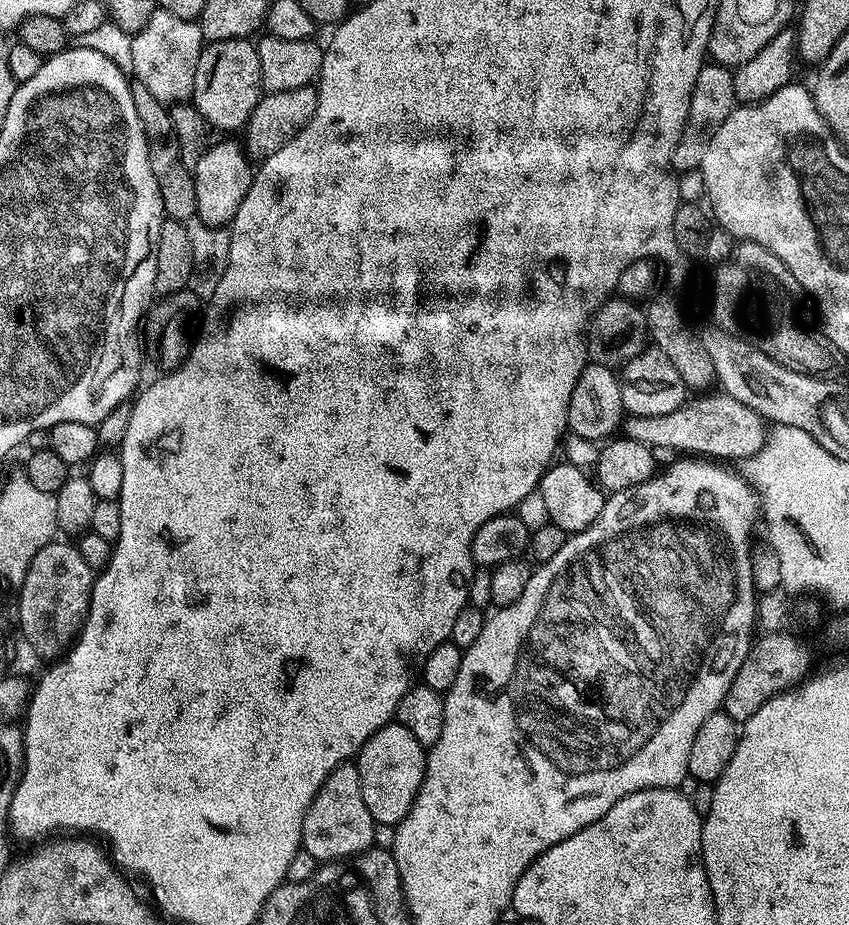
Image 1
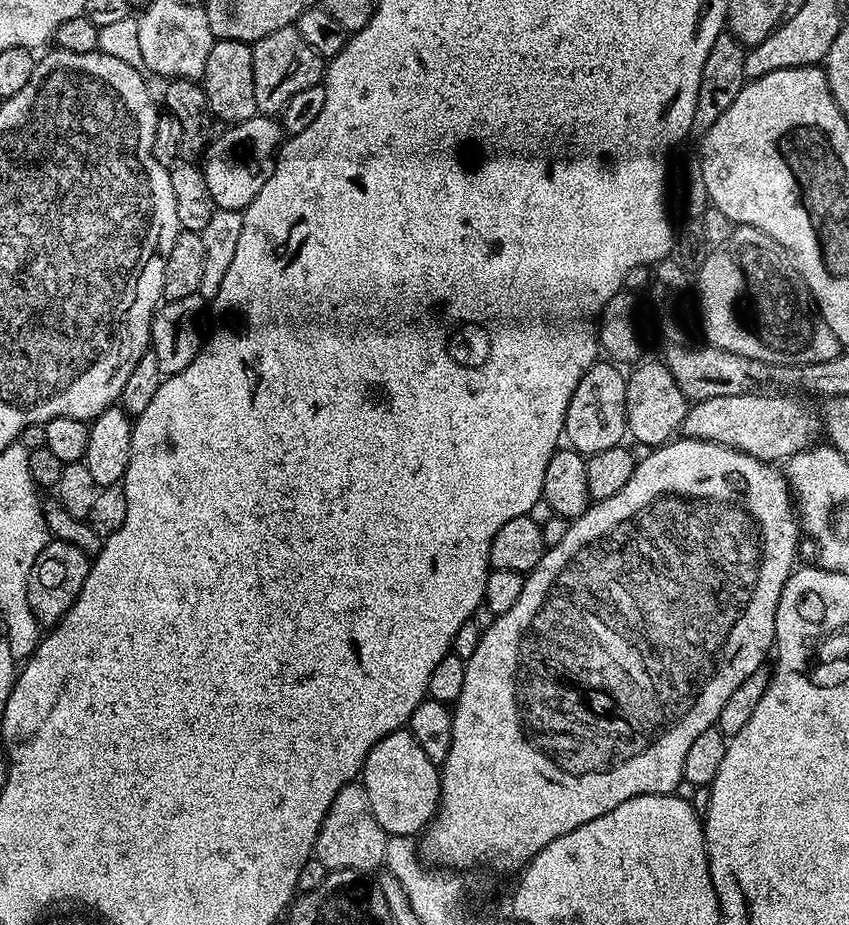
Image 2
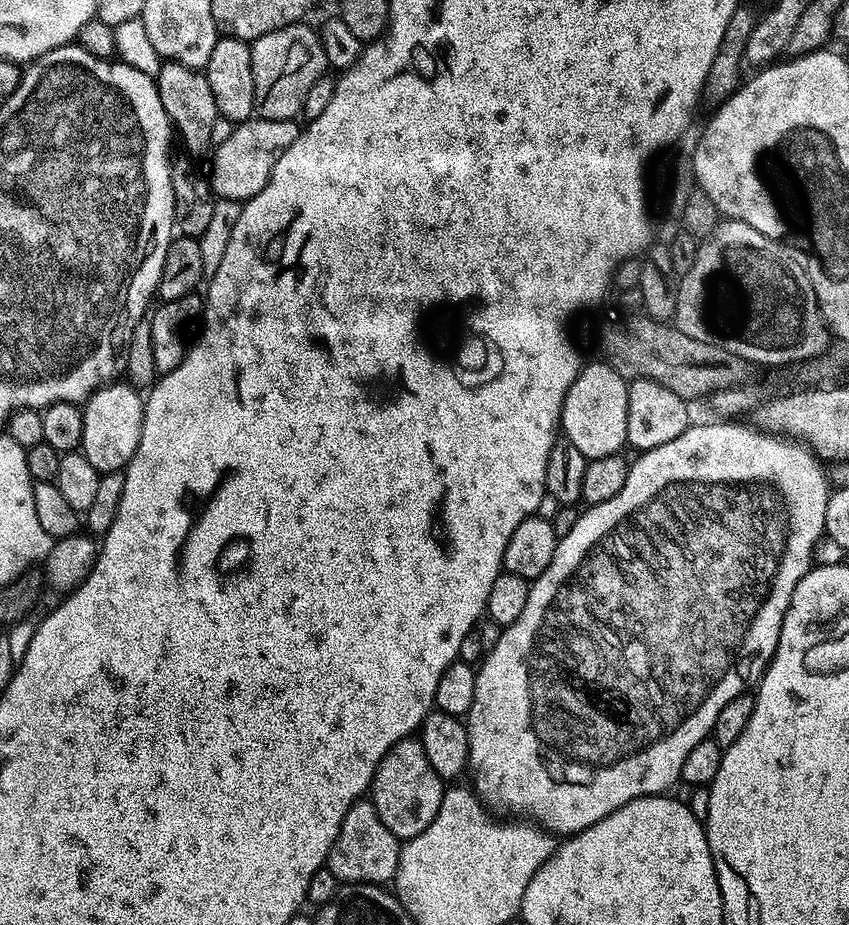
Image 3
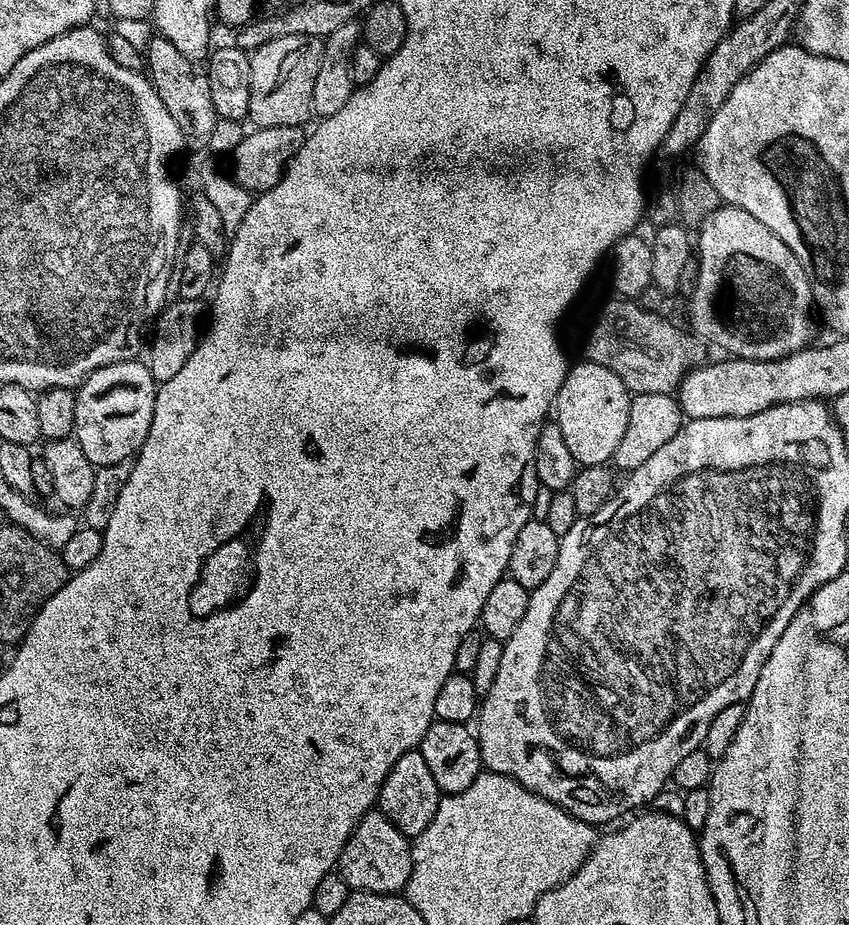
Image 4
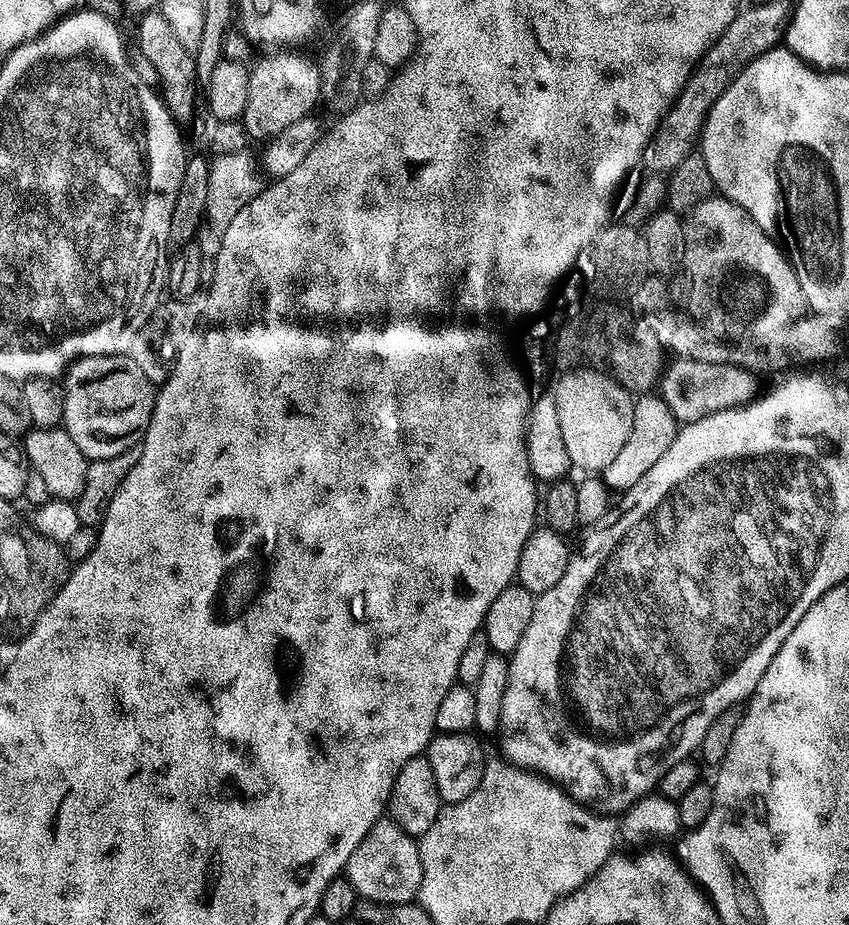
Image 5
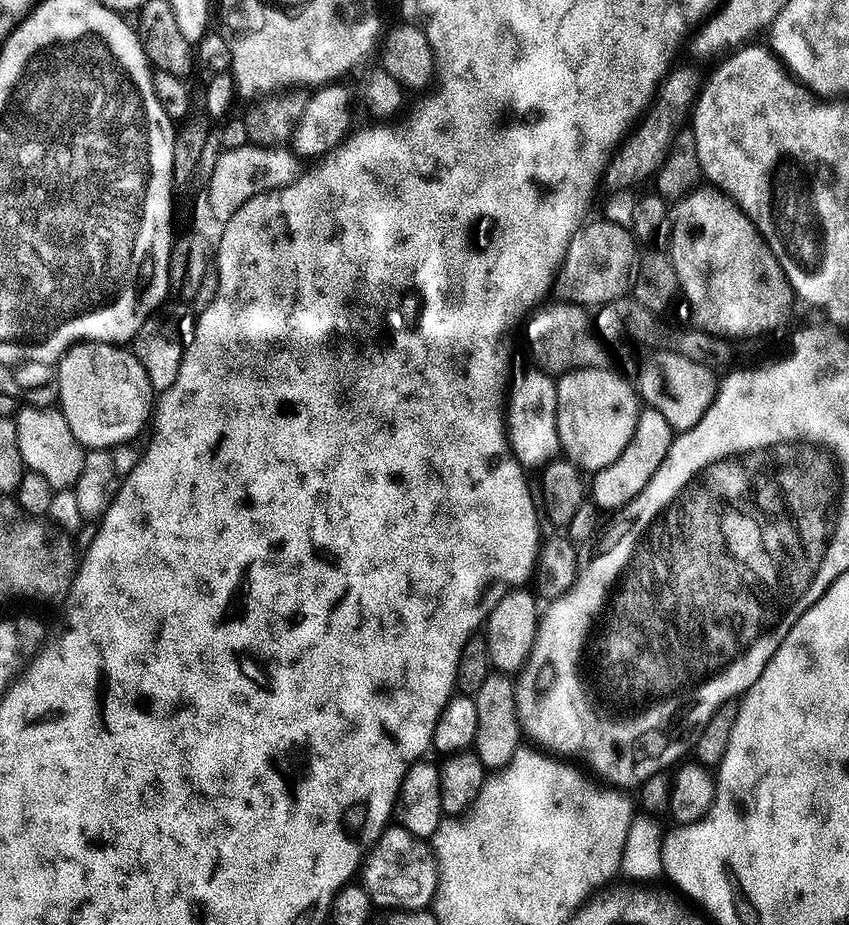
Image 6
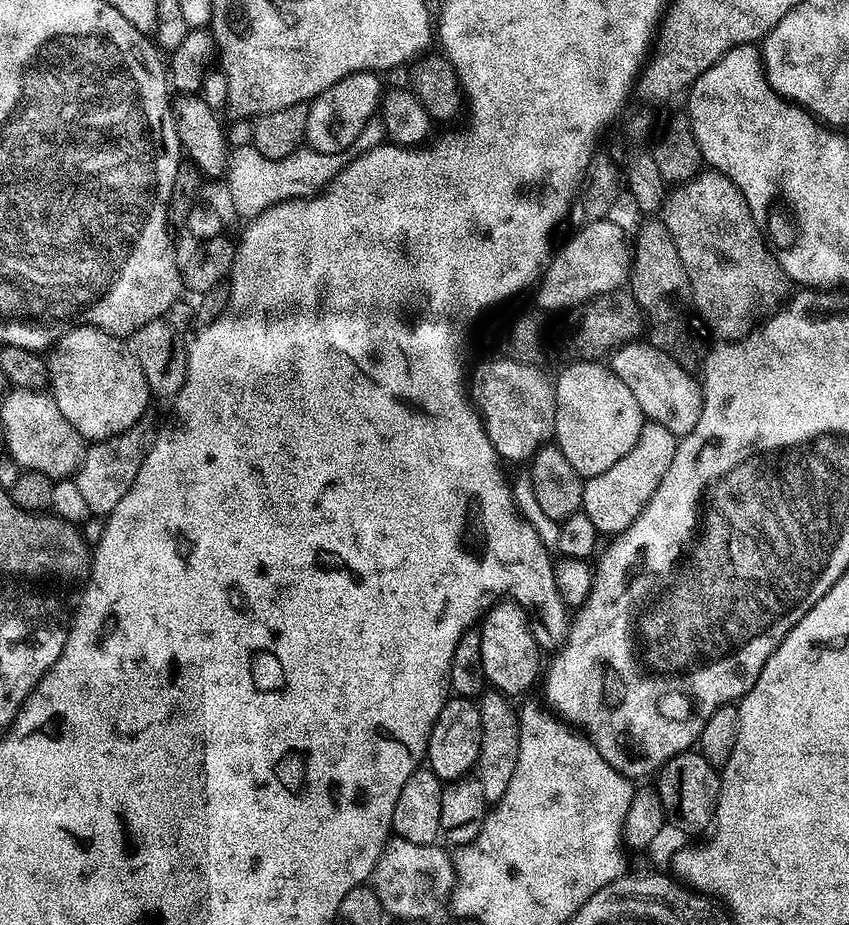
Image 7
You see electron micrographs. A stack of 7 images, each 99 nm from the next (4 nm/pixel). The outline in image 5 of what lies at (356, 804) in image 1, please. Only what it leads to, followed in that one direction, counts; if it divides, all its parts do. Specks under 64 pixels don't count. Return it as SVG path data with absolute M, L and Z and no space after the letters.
M382 818L358 842L358 850L350 854L346 878L354 886L357 897L374 904L410 904L419 897L422 886L422 858L419 843L408 836L391 818Z

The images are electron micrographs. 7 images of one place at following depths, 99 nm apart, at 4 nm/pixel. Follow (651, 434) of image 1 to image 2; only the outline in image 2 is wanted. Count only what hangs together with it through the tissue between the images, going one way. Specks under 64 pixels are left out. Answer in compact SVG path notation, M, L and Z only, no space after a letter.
M755 391L743 392L737 396L723 396L722 398L706 398L695 401L689 407L684 427L682 429L685 437L693 440L709 440L715 444L721 444L727 448L733 448L739 452L750 454L759 460L769 462L784 462L788 457L805 452L813 447L818 438L822 436L821 417L811 412L804 404L799 404L797 397L792 394L776 394L780 396L756 396Z

